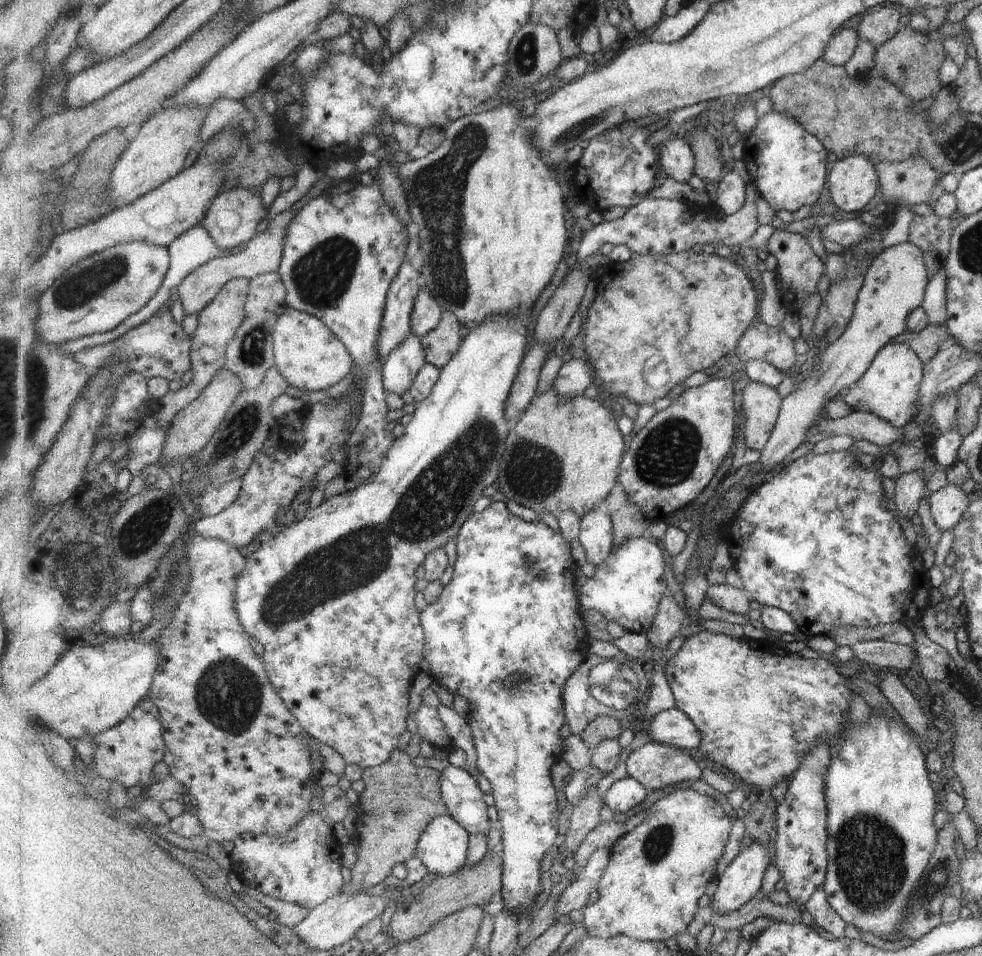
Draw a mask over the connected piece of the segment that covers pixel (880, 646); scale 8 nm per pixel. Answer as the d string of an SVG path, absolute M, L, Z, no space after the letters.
M882 640L861 641L851 647L853 656L883 671L907 670L915 656L913 648Z

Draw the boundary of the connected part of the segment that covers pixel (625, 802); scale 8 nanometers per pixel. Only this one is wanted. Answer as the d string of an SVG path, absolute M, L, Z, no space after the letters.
M627 776L625 779L613 783L605 795L606 806L614 812L629 812L641 802L645 802L648 790L635 778Z

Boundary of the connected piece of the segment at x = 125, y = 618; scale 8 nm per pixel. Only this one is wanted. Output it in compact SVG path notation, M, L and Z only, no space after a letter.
M132 600L122 603L112 602L99 616L96 629L103 631L109 639L121 639L123 634L133 635L129 630L132 621L130 618L131 604Z

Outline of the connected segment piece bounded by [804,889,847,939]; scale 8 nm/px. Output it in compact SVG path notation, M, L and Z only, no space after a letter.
M822 889L815 891L813 896L807 899L804 911L811 923L817 923L819 928L823 928L825 932L829 932L837 939L844 937L847 924L827 904Z

